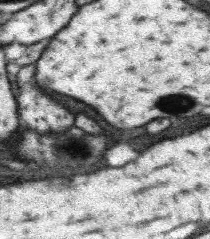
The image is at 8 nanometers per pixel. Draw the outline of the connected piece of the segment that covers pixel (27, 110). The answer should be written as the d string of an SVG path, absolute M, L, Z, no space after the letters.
M36 63L20 67L17 72L17 110L20 111L20 127L36 133L62 133L72 127L72 115L46 97L32 81Z

